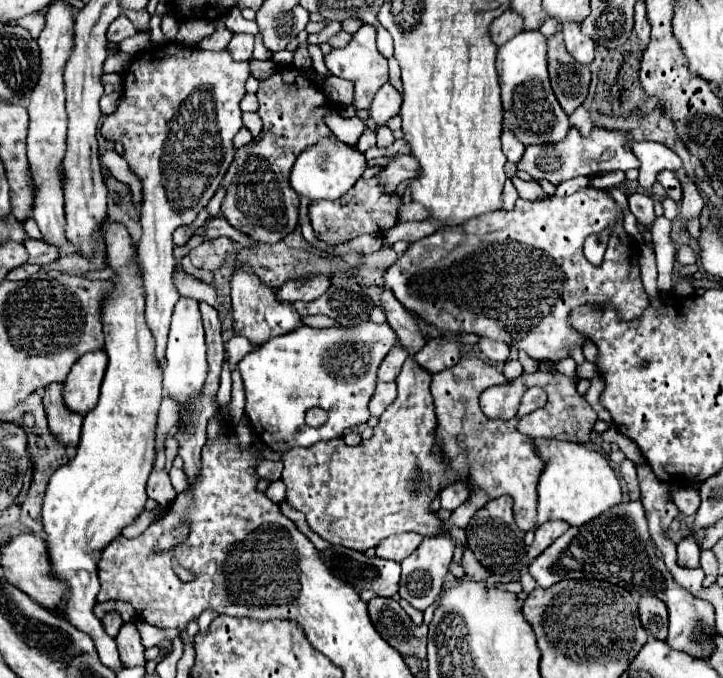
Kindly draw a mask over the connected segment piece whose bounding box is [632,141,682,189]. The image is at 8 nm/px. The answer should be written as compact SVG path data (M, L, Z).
M634 141L632 143L632 153L642 163L638 183L644 189L648 189L656 181L656 175L662 169L678 171L682 167L682 159L674 151L670 151L666 145L656 143L656 141Z

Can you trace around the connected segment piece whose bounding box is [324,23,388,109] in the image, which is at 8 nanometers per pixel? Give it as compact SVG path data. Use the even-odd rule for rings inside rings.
M364 23L354 35L352 41L344 49L332 49L324 55L326 67L332 75L354 81L354 107L356 109L370 109L370 103L376 91L388 81L388 59L382 57L376 49L376 27Z

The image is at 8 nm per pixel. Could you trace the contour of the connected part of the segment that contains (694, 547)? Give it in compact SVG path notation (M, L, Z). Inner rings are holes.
M688 535L678 541L678 563L682 567L700 567L700 545L694 535Z

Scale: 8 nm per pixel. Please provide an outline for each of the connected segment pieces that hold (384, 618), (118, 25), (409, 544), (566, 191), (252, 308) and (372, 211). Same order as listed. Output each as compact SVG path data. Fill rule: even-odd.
M374 597L368 603L370 619L376 631L402 655L414 655L426 659L426 635L428 625L414 625L406 611L394 601Z
M120 15L118 19L114 19L112 25L108 27L108 39L114 41L114 43L118 43L118 41L122 41L126 37L132 37L134 33L136 33L134 25L124 15Z
M404 533L404 535L392 535L376 547L376 557L390 559L390 561L404 561L408 555L412 555L418 545L422 543L422 535L416 533Z
M578 177L578 179L572 179L572 181L566 181L566 183L562 183L558 189L556 189L556 193L554 195L560 195L560 197L564 197L564 195L572 195L572 193L576 193L578 189L582 189L582 187L588 187L588 179L586 177Z
M240 265L232 273L230 289L232 289L232 317L234 317L236 335L248 337L252 345L262 345L272 337L284 335L302 325L300 315L296 315L296 309L290 303L278 301L274 295L274 289L264 285L256 275L252 275L250 265Z
M358 179L356 185L340 199L328 201L318 199L310 203L310 221L314 233L320 241L328 245L348 243L360 235L384 235L390 227L398 223L398 209L402 207L402 197L398 193L386 193L380 189L376 179Z

